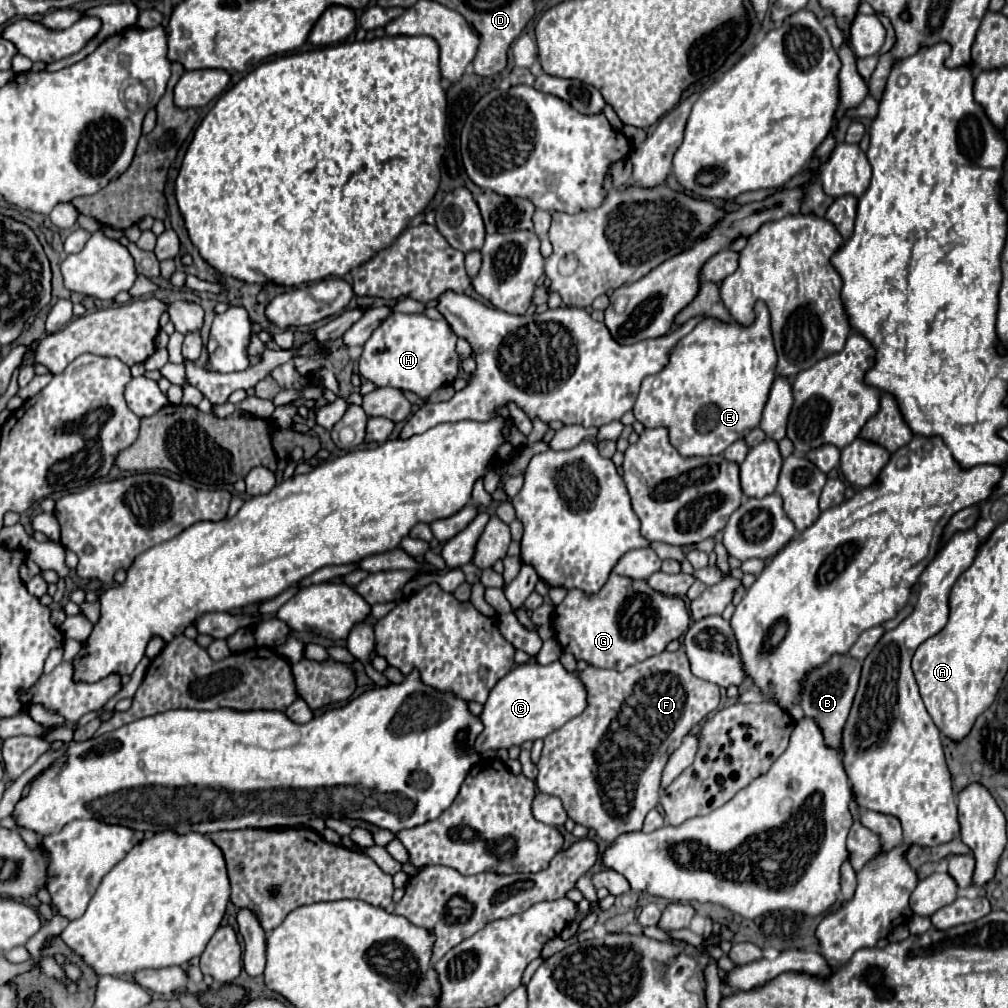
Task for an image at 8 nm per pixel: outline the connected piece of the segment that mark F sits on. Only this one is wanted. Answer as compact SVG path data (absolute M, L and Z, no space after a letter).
M665 650L623 672L589 666L579 678L587 688L589 706L583 714L575 716L543 740L545 744L537 762L539 776L535 784L543 794L561 798L571 820L595 830L601 840L613 842L619 834L641 830L643 818L659 802L661 774L667 758L681 746L685 734L717 710L721 694L719 686L691 674L691 664L683 650Z

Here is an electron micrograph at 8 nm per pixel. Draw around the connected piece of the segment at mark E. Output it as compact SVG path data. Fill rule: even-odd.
M761 300L755 308L757 318L749 326L717 318L699 322L693 332L675 344L669 364L659 374L647 376L641 384L633 408L635 418L645 428L669 428L669 440L681 456L721 454L739 438L745 438L753 448L767 438L755 426L759 426L769 398L777 354L771 338L769 310Z

